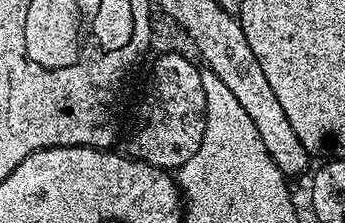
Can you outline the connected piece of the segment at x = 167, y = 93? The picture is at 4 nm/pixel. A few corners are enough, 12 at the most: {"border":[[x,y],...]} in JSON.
{"border":[[154,63],[129,154],[173,172],[200,149],[199,64]]}

